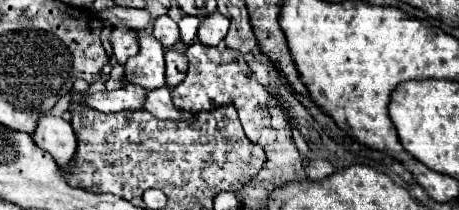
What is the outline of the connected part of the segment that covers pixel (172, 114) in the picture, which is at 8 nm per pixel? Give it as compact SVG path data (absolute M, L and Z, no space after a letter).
M167 86L151 90L147 94L145 110L151 112L153 116L157 116L159 120L171 120L171 122L191 122L191 120L195 120L193 112L185 112L185 110L179 110L179 108L173 106L171 92L169 92Z

